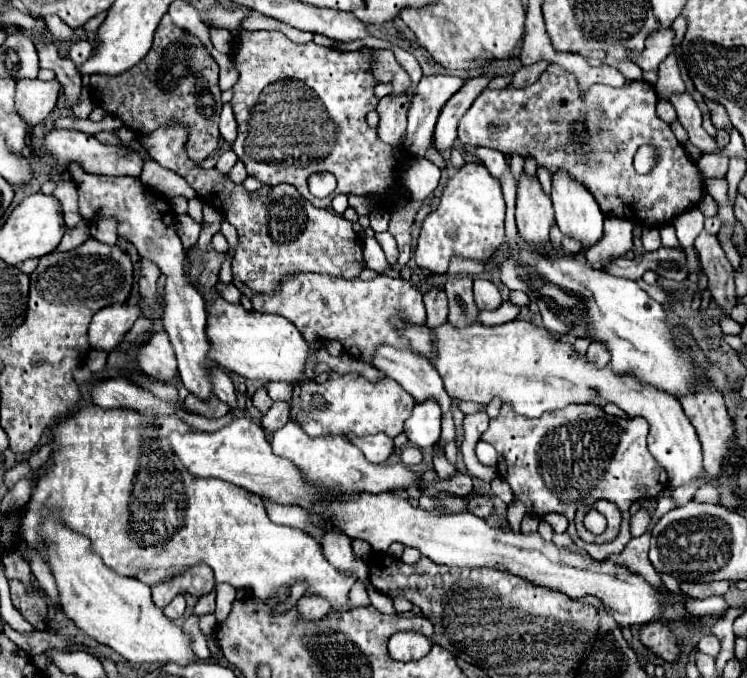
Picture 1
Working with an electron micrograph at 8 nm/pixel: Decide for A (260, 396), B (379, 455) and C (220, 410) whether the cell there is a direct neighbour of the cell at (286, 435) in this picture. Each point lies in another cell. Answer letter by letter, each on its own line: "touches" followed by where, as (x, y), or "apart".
A: apart
B: touches (360, 451)
C: apart

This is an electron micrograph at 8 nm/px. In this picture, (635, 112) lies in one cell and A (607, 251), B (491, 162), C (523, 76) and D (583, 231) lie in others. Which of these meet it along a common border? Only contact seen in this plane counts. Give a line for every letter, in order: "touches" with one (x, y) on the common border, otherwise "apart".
A: touches (622, 216)
B: touches (492, 148)
C: touches (533, 83)
D: touches (585, 187)

